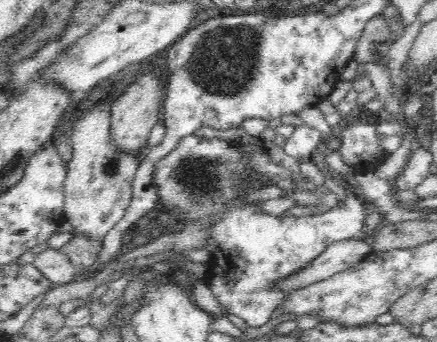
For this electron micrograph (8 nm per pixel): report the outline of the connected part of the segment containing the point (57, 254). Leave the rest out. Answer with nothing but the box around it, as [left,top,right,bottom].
[33,249,79,286]

